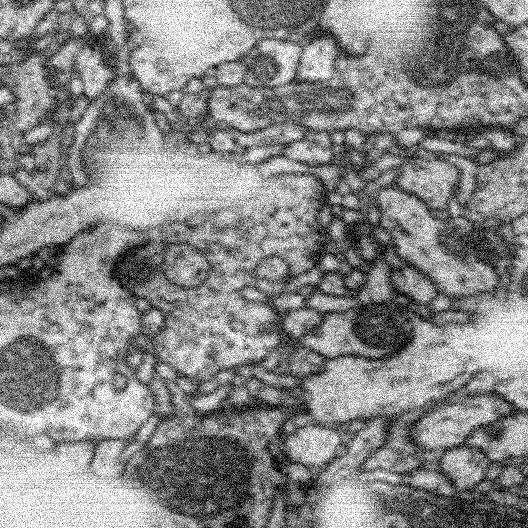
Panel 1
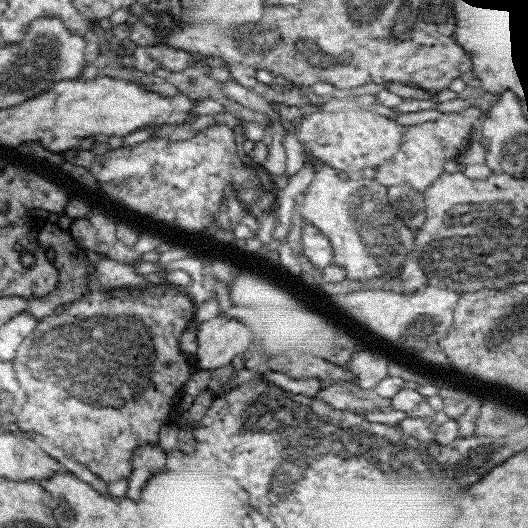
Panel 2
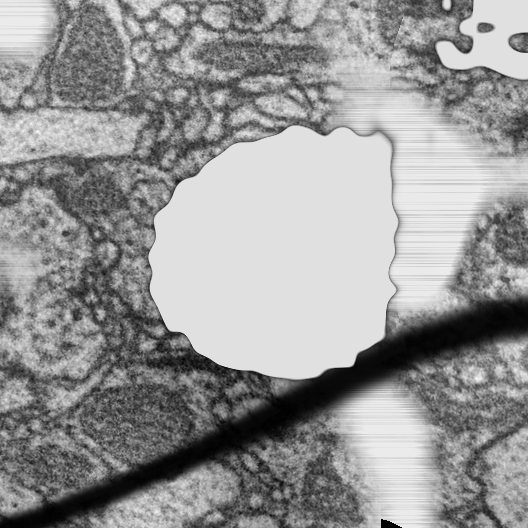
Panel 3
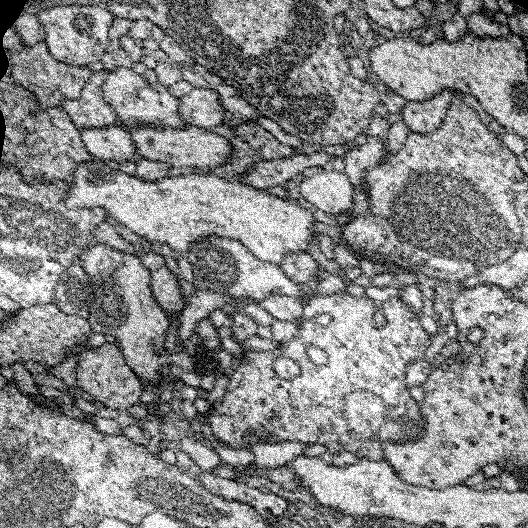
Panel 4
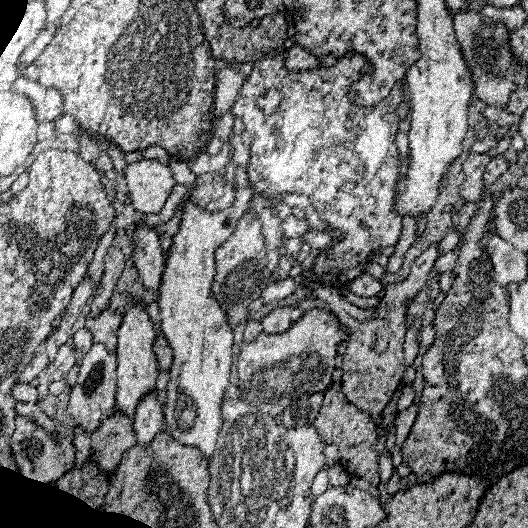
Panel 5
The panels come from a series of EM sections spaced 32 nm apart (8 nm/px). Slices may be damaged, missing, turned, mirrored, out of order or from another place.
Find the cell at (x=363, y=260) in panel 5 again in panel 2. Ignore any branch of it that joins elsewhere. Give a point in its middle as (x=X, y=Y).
(x=175, y=190)

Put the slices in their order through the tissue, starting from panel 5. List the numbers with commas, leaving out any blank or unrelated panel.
5, 2, 4, 1, 3

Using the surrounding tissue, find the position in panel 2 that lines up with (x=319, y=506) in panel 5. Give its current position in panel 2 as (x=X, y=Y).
(x=504, y=170)

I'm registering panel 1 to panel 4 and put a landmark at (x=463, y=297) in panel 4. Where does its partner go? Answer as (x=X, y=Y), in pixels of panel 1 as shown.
(x=147, y=411)

